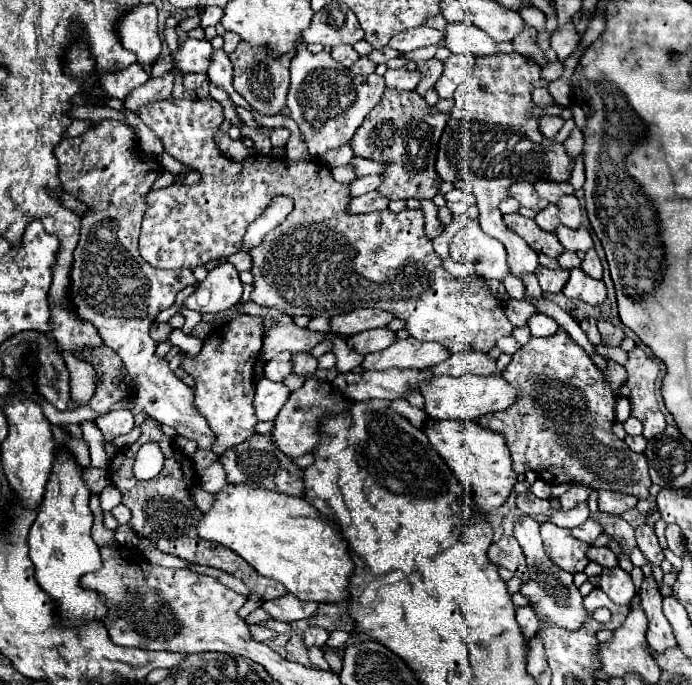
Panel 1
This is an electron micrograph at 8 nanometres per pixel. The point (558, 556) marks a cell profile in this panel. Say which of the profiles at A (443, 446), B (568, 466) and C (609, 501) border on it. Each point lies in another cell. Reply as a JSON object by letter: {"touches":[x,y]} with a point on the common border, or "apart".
{"A":"apart","B":"apart","C":"apart"}

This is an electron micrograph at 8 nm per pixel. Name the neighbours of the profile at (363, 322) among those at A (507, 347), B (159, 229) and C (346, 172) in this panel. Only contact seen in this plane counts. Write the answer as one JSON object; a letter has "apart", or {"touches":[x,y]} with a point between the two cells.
{"A":"apart","B":{"touches":[365,307]},"C":"apart"}

